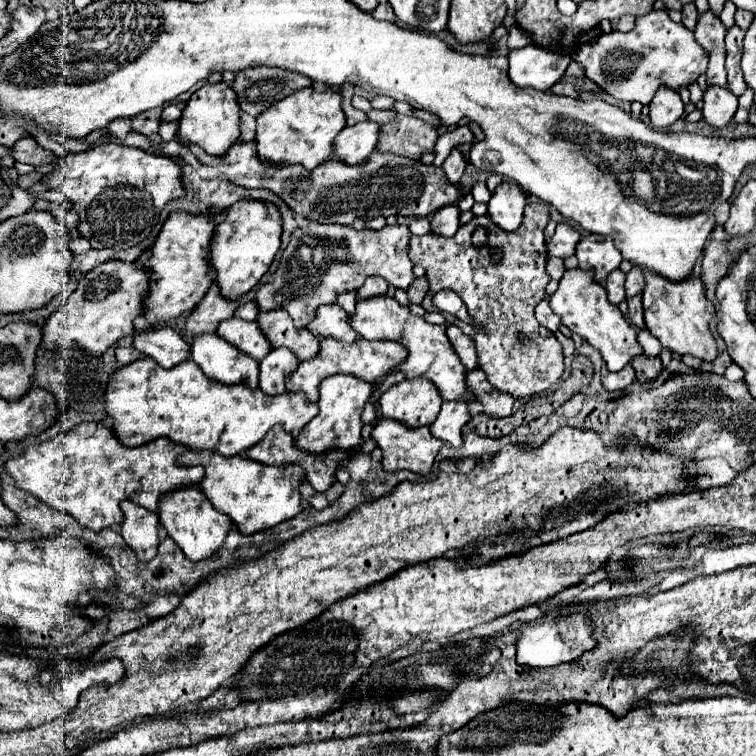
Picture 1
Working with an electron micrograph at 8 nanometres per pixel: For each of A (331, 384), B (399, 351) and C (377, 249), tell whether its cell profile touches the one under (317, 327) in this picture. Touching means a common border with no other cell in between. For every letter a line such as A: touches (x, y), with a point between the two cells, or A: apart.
A: apart
B: touches (339, 339)
C: touches (317, 308)

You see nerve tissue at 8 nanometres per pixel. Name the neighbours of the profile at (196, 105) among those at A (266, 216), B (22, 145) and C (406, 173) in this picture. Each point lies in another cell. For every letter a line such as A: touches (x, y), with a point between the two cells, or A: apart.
A: apart
B: apart
C: touches (211, 154)

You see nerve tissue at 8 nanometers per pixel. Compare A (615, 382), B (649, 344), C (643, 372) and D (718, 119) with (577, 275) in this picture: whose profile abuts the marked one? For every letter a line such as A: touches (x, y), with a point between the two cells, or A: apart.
A: touches (615, 371)
B: touches (639, 342)
C: touches (635, 356)
D: apart

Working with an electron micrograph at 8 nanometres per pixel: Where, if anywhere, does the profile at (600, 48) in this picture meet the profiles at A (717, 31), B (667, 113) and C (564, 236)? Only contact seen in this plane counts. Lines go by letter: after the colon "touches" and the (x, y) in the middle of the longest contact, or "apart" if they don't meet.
A: touches (704, 48)
B: touches (658, 89)
C: apart

